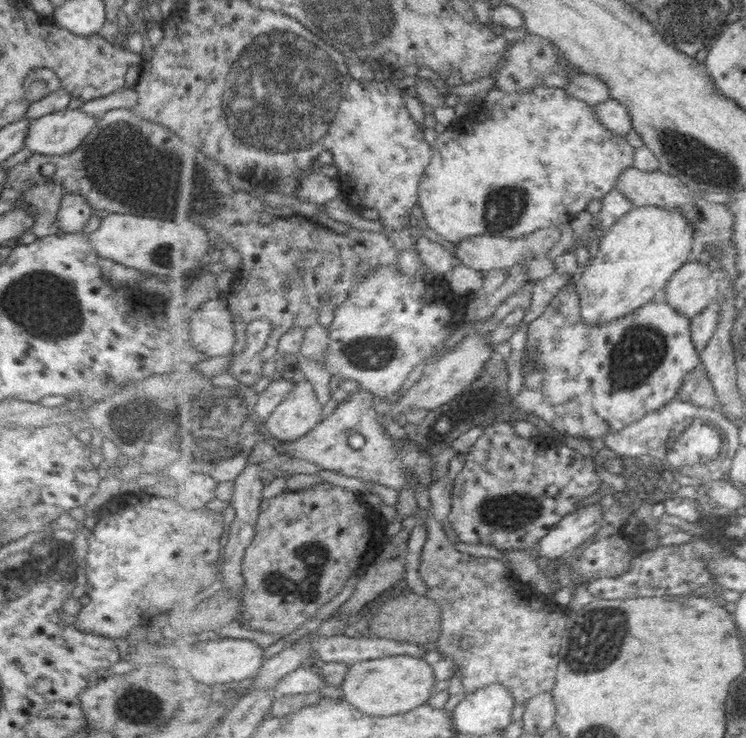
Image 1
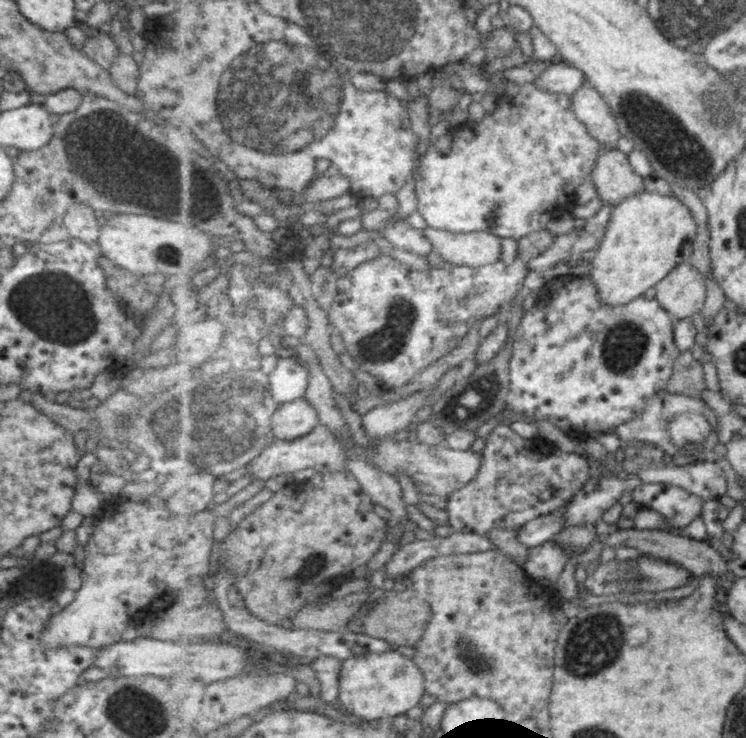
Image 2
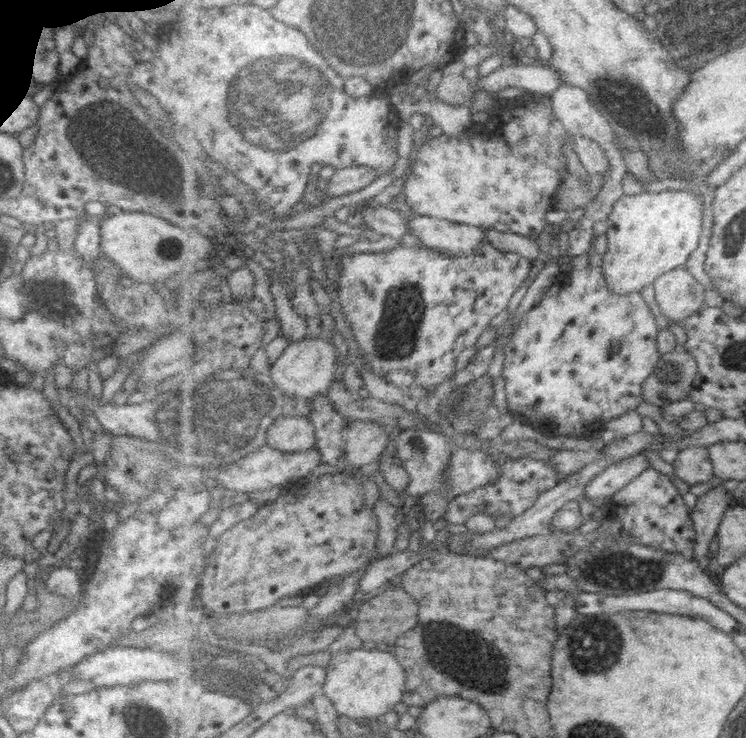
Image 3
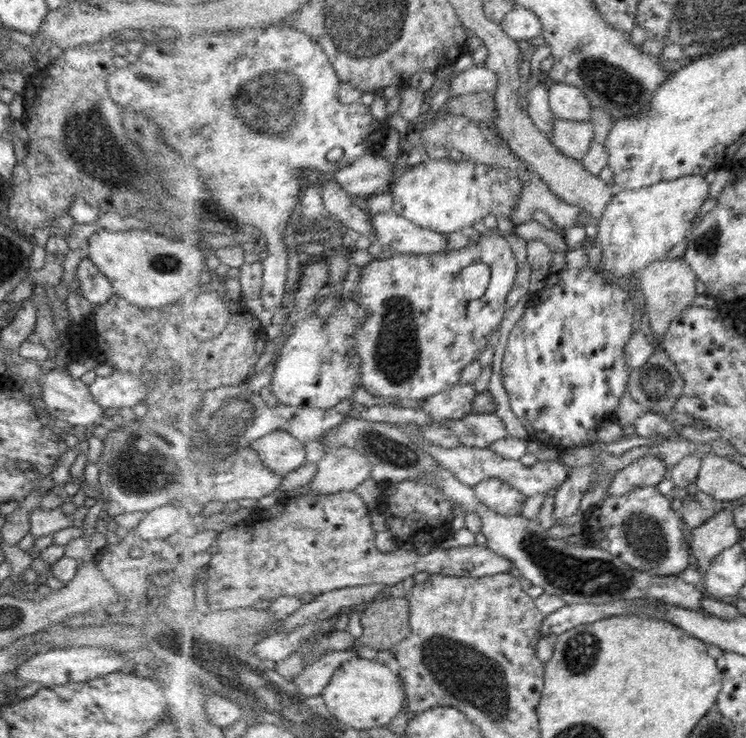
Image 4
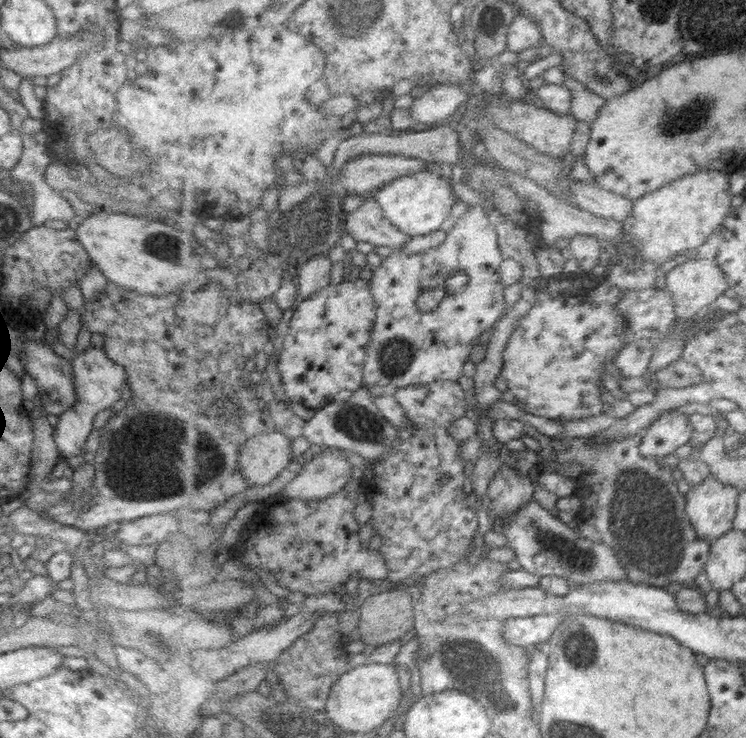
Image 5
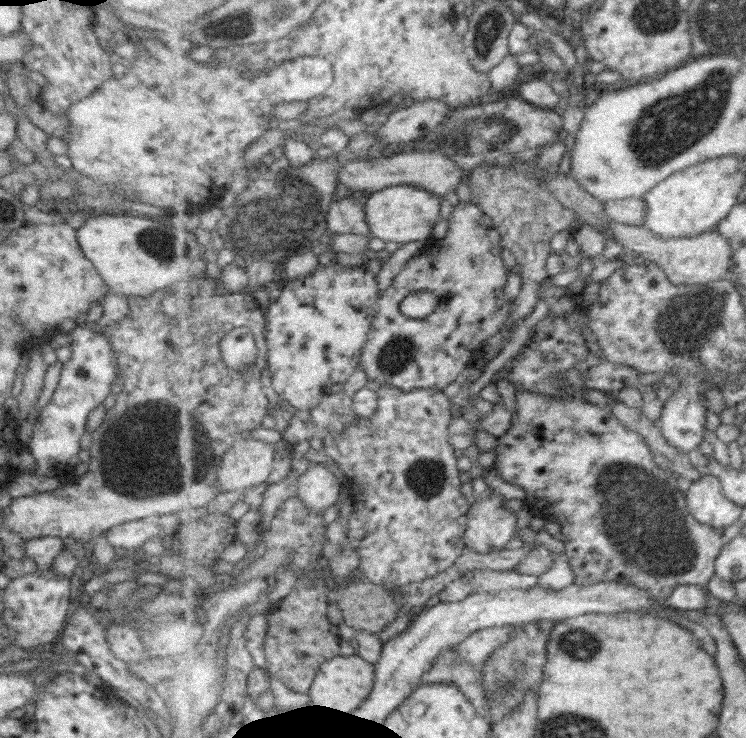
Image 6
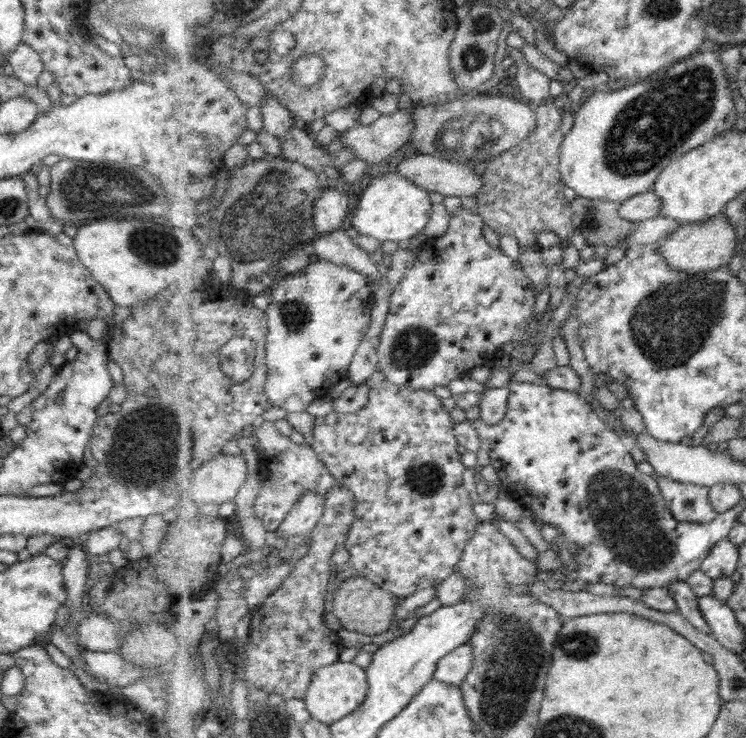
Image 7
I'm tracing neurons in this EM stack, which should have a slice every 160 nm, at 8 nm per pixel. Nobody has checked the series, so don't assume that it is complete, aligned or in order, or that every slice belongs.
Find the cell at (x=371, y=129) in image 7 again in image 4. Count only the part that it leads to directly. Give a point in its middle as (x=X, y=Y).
(x=483, y=79)

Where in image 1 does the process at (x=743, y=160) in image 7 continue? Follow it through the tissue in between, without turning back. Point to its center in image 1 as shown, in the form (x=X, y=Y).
(x=649, y=245)

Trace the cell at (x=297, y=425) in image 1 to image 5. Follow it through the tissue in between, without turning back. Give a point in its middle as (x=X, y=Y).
(x=263, y=459)

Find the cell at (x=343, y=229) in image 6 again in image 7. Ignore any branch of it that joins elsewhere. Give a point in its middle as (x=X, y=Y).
(x=332, y=209)

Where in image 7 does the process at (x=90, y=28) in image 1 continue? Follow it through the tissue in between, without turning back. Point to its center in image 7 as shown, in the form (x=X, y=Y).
(x=0, y=16)

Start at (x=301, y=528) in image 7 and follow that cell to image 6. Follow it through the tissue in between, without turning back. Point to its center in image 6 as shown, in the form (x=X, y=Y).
(x=319, y=489)

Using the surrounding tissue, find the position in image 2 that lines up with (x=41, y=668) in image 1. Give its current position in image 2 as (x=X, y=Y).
(x=41, y=669)

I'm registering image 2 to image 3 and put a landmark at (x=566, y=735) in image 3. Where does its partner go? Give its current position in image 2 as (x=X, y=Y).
(x=566, y=737)

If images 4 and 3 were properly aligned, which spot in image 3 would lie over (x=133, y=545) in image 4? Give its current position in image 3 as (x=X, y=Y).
(x=135, y=548)

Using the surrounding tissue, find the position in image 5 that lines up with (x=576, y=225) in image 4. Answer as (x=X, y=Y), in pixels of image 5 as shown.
(x=582, y=230)

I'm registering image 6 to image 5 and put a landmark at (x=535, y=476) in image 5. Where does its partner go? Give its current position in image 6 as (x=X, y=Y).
(x=529, y=481)

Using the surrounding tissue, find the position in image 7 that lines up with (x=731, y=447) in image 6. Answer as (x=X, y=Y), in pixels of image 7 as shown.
(x=716, y=449)

